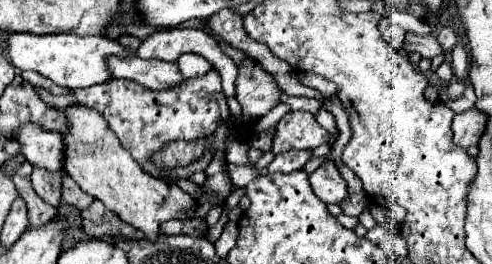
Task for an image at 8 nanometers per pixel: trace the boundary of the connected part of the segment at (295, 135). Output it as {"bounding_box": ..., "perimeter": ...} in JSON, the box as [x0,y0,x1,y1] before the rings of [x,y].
{"bounding_box":[273,111,329,153],"perimeter":[[[289,111],[279,123],[273,139],[273,151],[283,153],[289,149],[315,149],[325,145],[329,133],[315,121],[313,113]]]}

